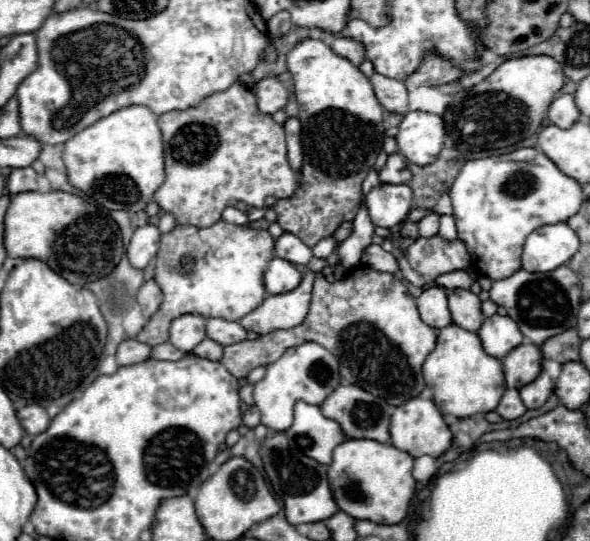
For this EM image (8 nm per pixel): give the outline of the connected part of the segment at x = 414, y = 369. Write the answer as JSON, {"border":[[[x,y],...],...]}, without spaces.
{"border":[[[363,267],[344,278],[329,283],[317,273],[311,307],[301,325],[287,331],[271,331],[257,341],[229,345],[221,363],[233,377],[241,379],[251,369],[277,361],[285,349],[315,341],[339,359],[339,373],[347,383],[357,383],[361,389],[383,397],[391,405],[403,405],[417,397],[425,389],[421,365],[435,349],[437,331],[421,321],[415,299],[409,295],[401,277]]]}

